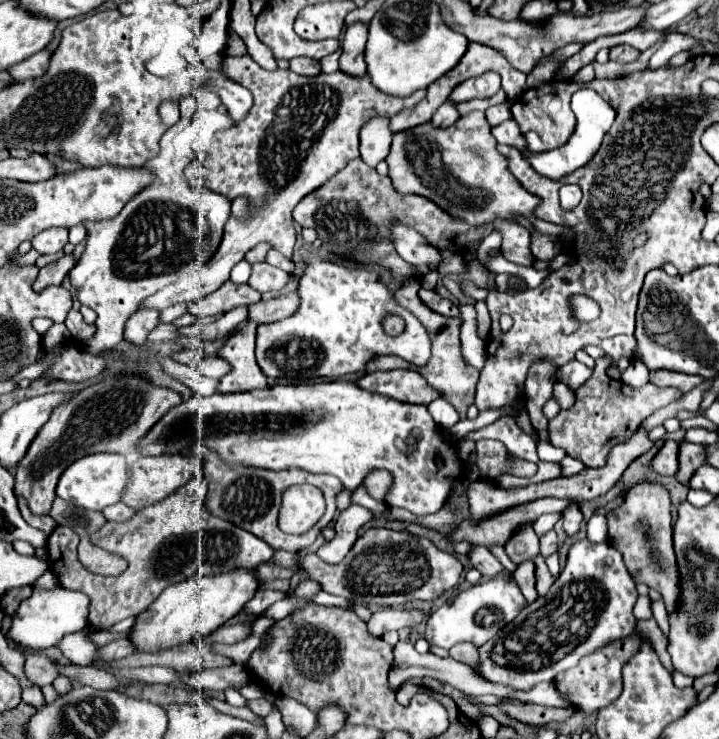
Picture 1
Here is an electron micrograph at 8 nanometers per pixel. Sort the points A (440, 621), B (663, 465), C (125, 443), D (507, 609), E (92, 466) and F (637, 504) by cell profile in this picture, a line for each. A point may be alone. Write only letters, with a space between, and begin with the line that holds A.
A D
B
C
E
F

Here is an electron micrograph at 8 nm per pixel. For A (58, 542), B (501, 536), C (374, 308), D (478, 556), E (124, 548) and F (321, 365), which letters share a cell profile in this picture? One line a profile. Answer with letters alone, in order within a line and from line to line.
A E
B
C F
D

